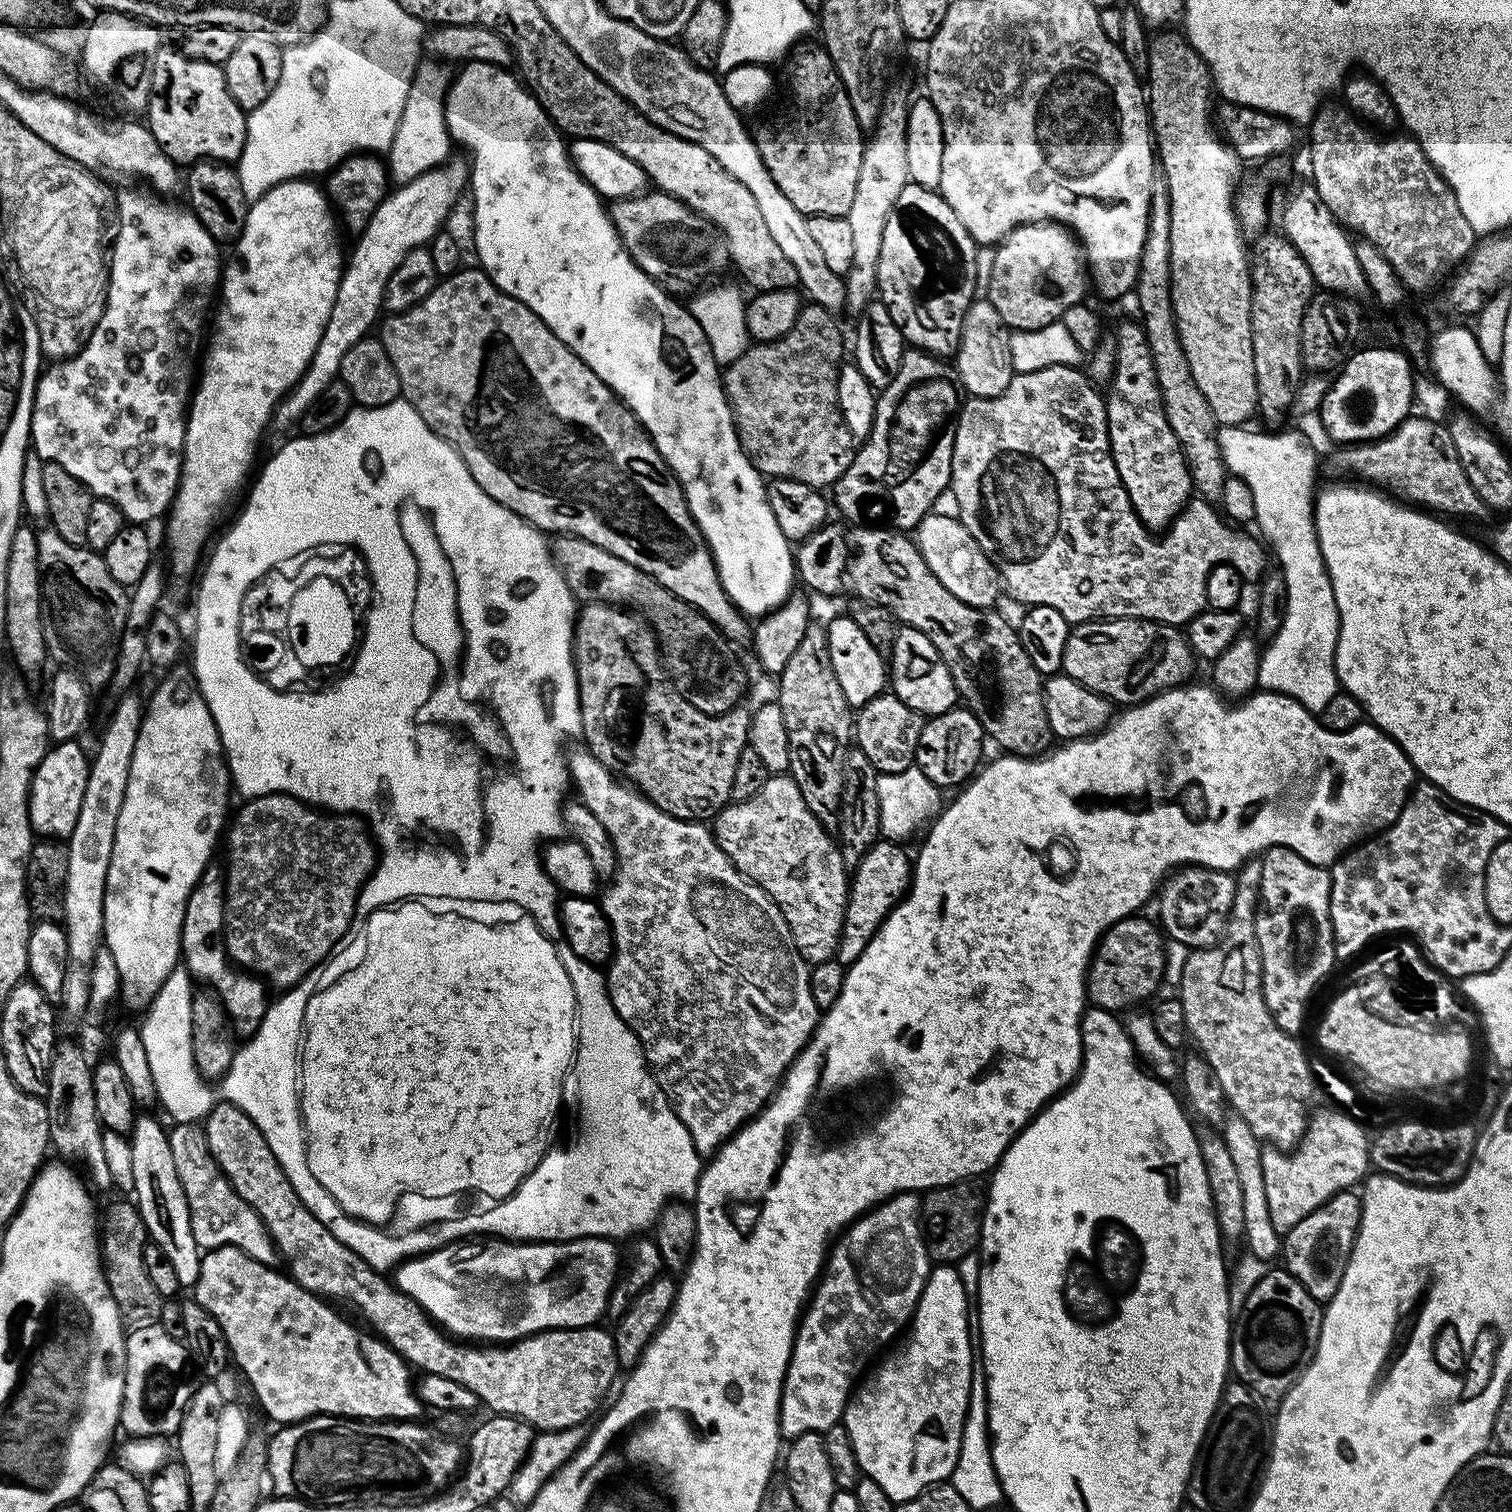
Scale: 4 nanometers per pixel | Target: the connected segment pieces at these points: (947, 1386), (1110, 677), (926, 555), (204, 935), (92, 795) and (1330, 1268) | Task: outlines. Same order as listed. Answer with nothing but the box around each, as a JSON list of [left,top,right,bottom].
[[842,1267,974,1505],[1063,620,1198,706],[914,514,1002,608],[180,866,270,1035],[62,688,144,965],[1283,1191,1361,1300]]

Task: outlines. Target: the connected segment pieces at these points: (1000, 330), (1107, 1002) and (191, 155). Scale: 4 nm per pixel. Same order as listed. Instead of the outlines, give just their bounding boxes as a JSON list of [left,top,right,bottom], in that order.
[[954,299,1014,397],[1086,914,1168,1014],[146,46,248,166]]

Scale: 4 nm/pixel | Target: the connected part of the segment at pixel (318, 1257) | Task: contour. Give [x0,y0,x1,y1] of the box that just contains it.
[202,1102,622,1433]

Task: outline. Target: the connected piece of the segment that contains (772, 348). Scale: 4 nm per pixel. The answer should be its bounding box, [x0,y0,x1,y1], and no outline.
[722,303,854,490]

